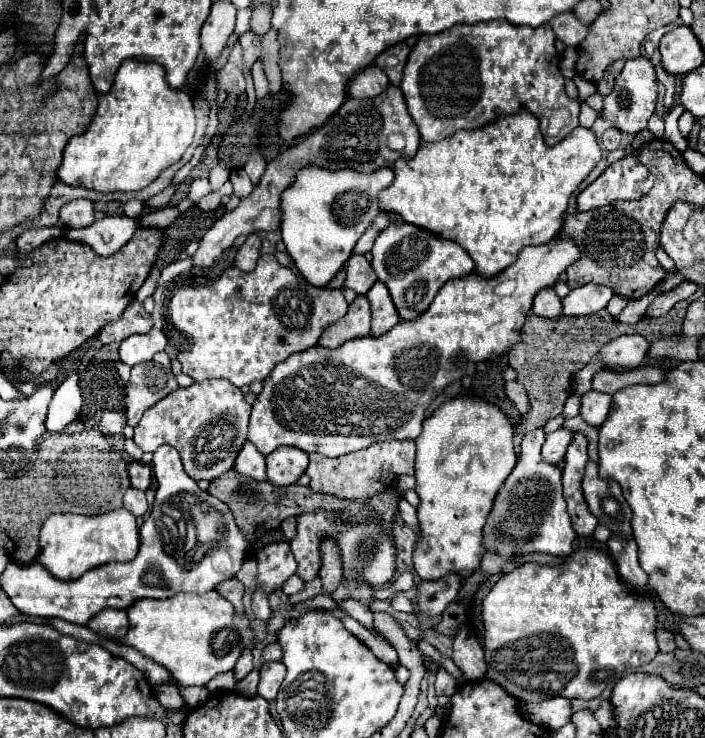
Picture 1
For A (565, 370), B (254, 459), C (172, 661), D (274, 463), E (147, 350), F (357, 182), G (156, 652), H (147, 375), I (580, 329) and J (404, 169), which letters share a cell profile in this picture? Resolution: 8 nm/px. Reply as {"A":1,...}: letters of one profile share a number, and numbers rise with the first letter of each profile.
{"A":1,"B":2,"C":3,"D":4,"E":5,"F":6,"G":3,"H":7,"I":1,"J":8}

